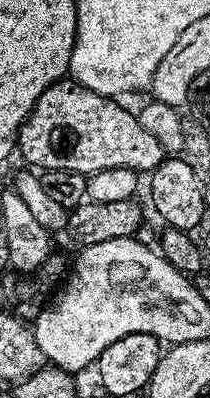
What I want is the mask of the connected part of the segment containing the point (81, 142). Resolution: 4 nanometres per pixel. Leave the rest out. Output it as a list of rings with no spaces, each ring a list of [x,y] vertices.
[[[72,78],[56,80],[39,94],[39,102],[21,123],[17,134],[19,156],[37,170],[71,170],[92,174],[112,168],[130,168],[138,174],[151,174],[167,158],[163,146],[143,130],[136,115],[112,96],[95,94]]]

